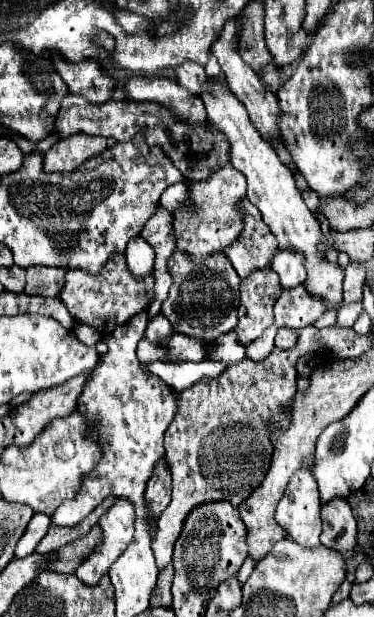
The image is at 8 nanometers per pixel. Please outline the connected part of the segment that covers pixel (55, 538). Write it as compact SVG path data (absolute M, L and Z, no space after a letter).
M107 498L107 500L105 500L101 506L97 506L81 524L77 524L77 526L73 526L73 528L59 528L59 526L53 526L53 524L51 524L49 534L43 538L43 542L39 544L39 550L37 550L37 552L49 554L49 552L53 552L55 548L65 546L67 542L73 542L73 540L81 538L83 534L87 534L87 532L91 530L93 524L97 524L97 520L101 518L101 514L103 514L111 504L113 504L113 498Z

